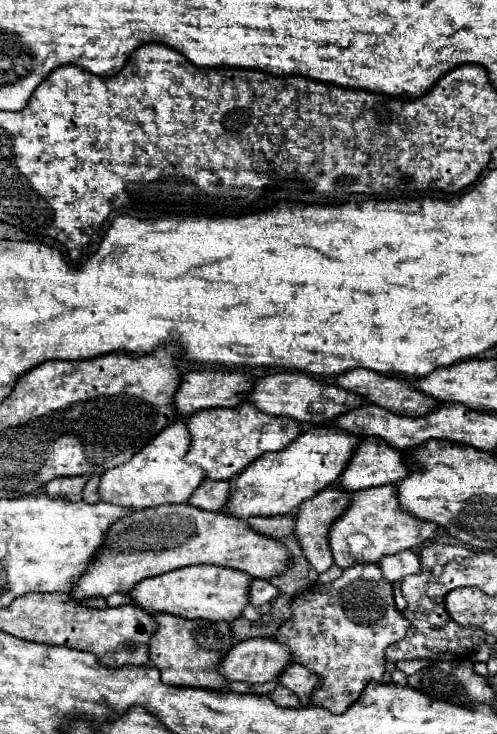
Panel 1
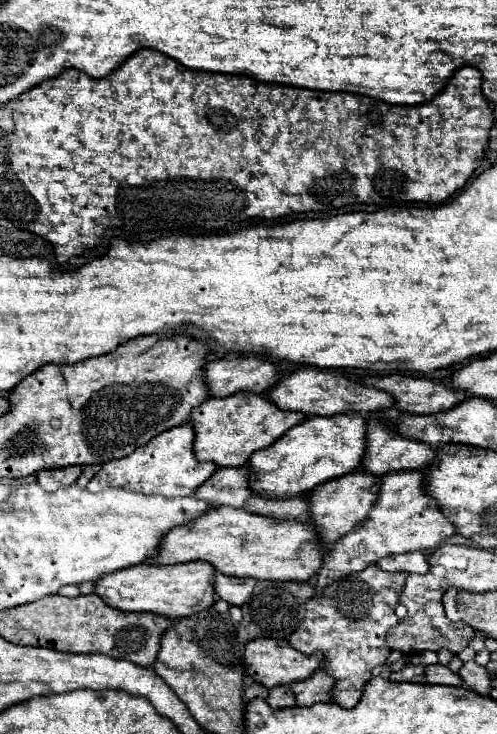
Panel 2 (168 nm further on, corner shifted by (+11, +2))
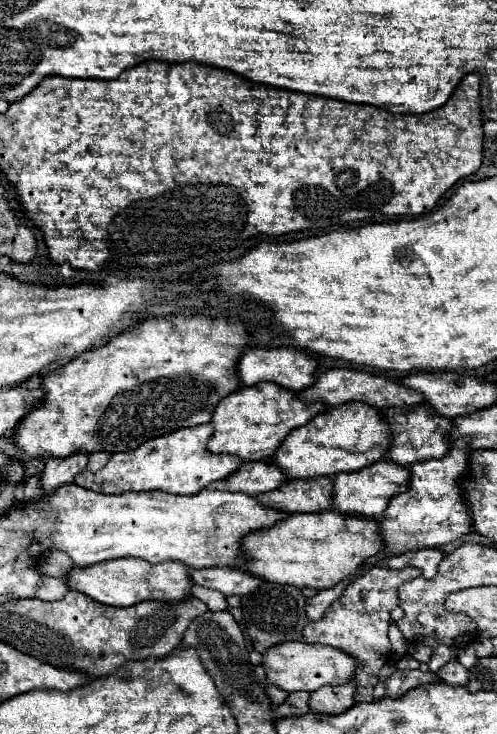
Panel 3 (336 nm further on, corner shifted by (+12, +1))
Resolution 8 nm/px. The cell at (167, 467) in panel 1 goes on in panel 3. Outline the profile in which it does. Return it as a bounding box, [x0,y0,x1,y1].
[76,423,240,495]

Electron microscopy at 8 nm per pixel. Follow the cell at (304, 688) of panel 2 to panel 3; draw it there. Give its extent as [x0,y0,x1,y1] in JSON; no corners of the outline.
[310,683,356,713]

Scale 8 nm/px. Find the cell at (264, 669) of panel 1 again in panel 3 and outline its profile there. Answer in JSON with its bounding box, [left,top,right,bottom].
[262,641,356,693]

